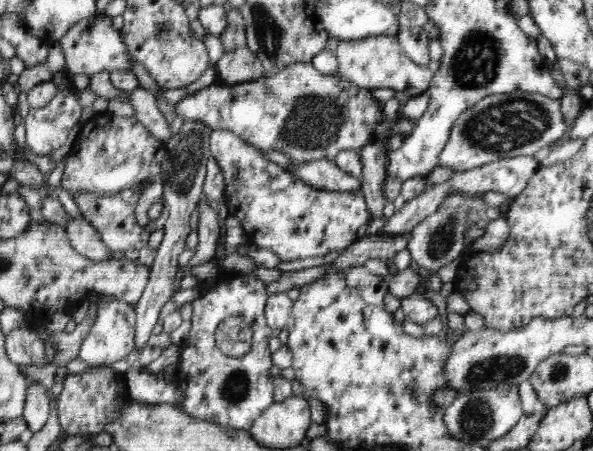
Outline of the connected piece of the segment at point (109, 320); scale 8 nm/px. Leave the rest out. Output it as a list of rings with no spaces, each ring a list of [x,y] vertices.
[[[111,298],[101,302],[97,309],[94,323],[83,339],[78,352],[79,358],[89,366],[109,366],[119,362],[131,354],[134,349],[134,336],[136,327],[136,312],[134,305],[121,299]]]

